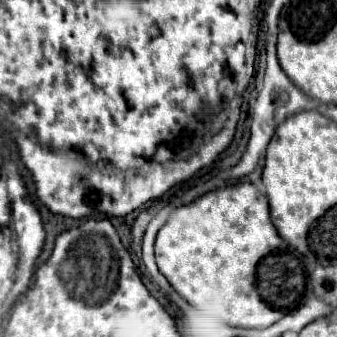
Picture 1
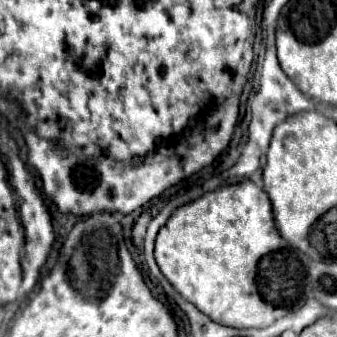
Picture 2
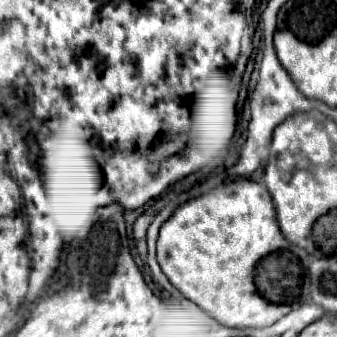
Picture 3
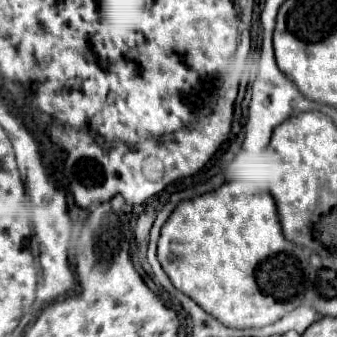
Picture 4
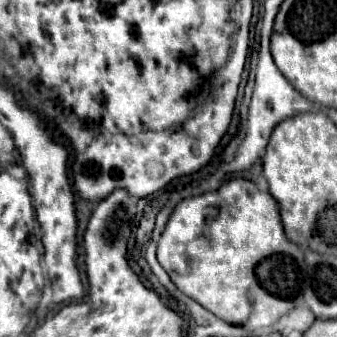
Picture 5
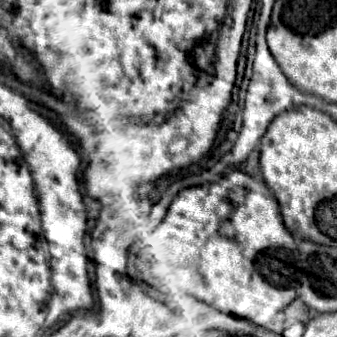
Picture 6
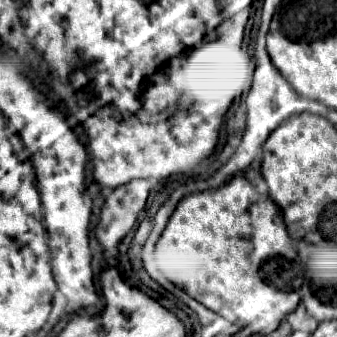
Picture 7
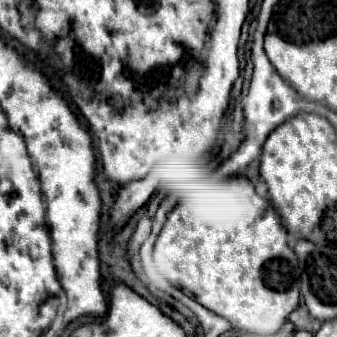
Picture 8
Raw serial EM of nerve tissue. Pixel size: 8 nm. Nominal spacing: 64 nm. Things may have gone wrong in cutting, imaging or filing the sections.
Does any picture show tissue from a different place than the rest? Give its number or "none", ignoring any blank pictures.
none

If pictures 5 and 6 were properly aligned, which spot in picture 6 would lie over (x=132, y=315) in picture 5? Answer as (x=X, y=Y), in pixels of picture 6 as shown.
(x=134, y=322)

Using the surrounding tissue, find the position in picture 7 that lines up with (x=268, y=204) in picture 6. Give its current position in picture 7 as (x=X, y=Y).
(x=270, y=211)

